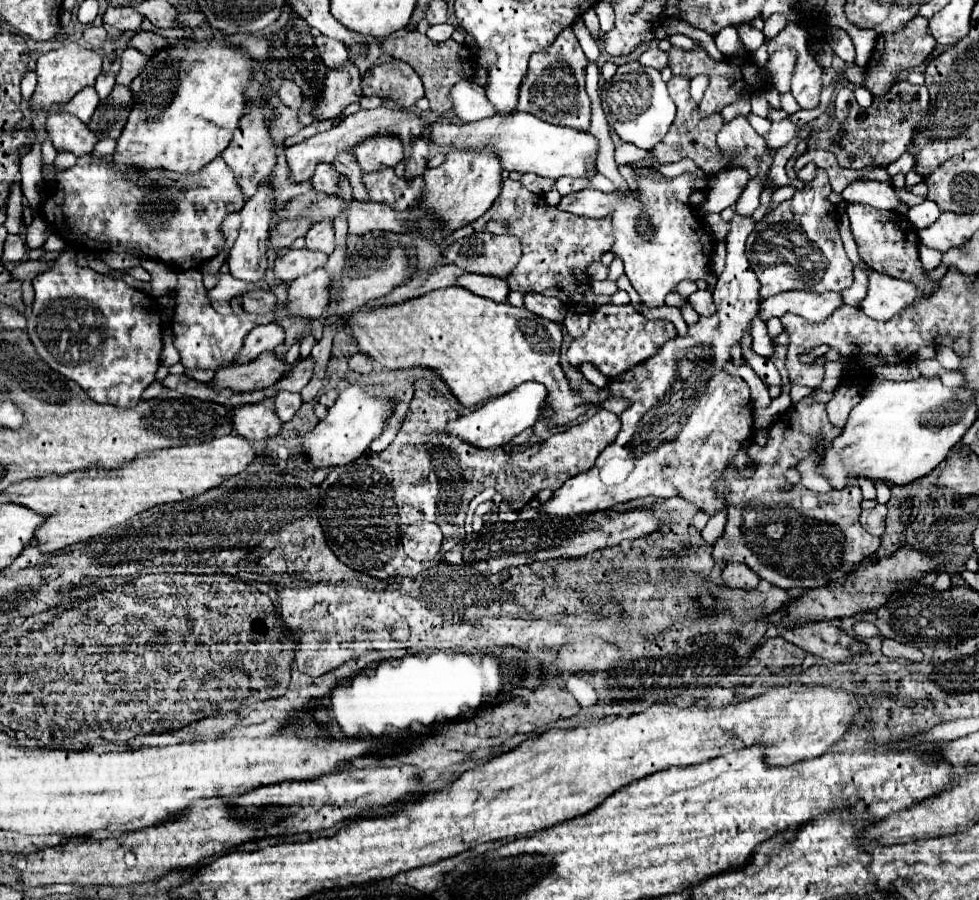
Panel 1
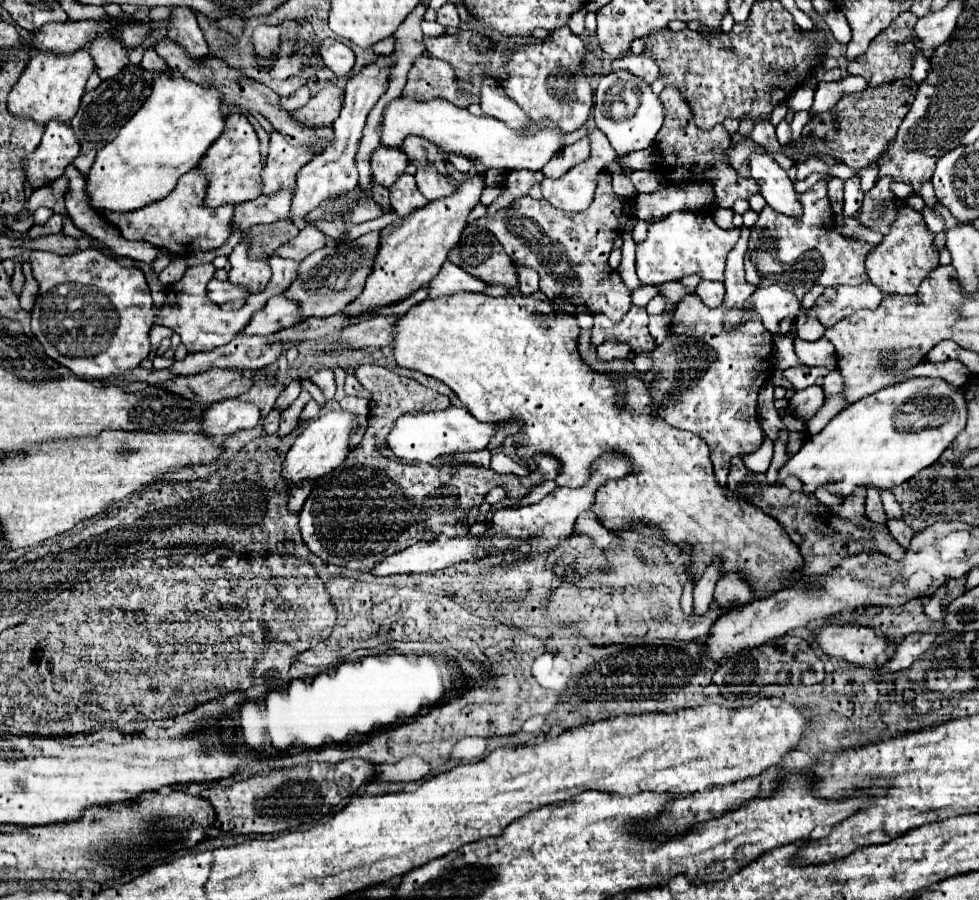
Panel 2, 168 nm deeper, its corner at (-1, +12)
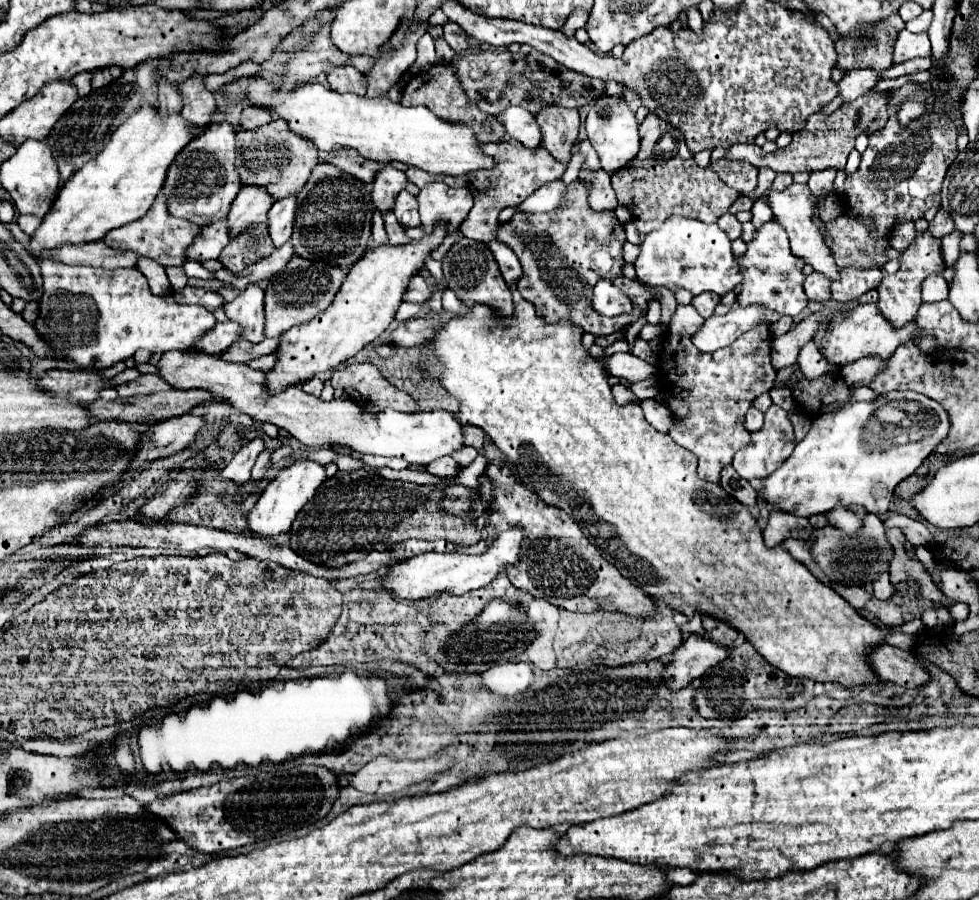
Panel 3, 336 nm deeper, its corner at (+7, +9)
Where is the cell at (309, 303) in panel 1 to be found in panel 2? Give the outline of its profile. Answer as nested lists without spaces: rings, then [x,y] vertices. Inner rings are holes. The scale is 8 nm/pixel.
[[[274,296],[264,306],[264,310],[260,310],[258,314],[254,314],[254,318],[250,318],[250,322],[246,324],[246,330],[242,330],[242,334],[268,336],[268,334],[274,334],[282,328],[296,326],[298,322],[300,322],[298,304],[290,302],[282,296]]]

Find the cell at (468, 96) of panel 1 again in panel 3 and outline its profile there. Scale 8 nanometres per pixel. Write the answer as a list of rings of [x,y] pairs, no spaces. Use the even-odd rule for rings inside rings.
[[[508,105],[506,109],[502,109],[496,119],[504,125],[506,133],[520,141],[522,145],[526,145],[528,149],[536,149],[540,143],[540,133],[538,133],[538,125],[534,121],[534,115],[528,113],[522,107],[516,105]]]

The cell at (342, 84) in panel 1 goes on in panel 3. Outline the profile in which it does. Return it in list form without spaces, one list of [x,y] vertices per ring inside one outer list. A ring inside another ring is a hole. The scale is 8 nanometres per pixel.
[[[274,119],[252,131],[238,131],[238,173],[242,183],[266,185],[270,193],[274,193],[274,201],[278,197],[288,197],[290,193],[298,193],[310,177],[310,171],[320,161],[318,149],[310,139],[294,133],[284,119]]]

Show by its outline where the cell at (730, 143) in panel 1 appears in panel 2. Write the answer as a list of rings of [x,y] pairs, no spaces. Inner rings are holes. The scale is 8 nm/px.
[[[750,154],[750,174],[758,184],[758,192],[766,198],[766,202],[780,214],[800,218],[802,204],[798,192],[794,190],[792,180],[786,170],[782,170],[770,154]]]

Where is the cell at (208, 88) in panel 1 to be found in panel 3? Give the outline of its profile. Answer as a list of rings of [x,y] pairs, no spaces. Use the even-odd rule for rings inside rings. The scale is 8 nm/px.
[[[142,105],[138,113],[134,113],[130,119],[126,119],[114,133],[104,151],[100,151],[92,161],[88,161],[78,173],[74,173],[64,189],[58,191],[54,205],[50,213],[44,217],[42,225],[36,229],[32,235],[32,253],[38,253],[38,249],[48,249],[48,247],[58,247],[64,243],[90,243],[90,241],[100,241],[110,229],[122,227],[126,223],[132,223],[140,217],[146,215],[146,211],[152,207],[156,195],[166,183],[166,175],[170,165],[174,163],[176,155],[196,137],[198,127],[192,125],[190,121],[184,121],[180,113],[170,113],[162,115],[158,107],[152,105]]]

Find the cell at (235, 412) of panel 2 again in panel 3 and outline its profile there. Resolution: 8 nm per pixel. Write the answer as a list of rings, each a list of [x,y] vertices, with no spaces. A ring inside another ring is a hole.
[[[180,415],[180,417],[172,417],[172,419],[162,421],[162,425],[156,425],[154,429],[146,429],[144,431],[146,445],[142,445],[142,453],[138,455],[138,465],[134,465],[134,469],[138,469],[144,461],[158,459],[158,457],[168,457],[168,455],[174,455],[174,453],[190,447],[196,441],[196,435],[200,433],[200,429],[204,425],[206,425],[206,421],[200,415]]]

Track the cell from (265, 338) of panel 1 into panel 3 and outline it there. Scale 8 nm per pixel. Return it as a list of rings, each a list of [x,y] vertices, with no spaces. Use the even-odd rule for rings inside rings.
[[[148,373],[148,375],[142,375],[136,381],[120,385],[118,395],[120,397],[134,397],[134,395],[148,395],[148,393],[170,391],[170,389],[172,389],[172,385],[164,377],[160,377],[158,373]]]

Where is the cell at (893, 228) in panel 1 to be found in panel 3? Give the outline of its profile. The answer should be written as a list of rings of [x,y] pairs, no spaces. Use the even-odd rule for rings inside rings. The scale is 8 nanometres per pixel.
[[[924,231],[924,233],[916,233],[916,237],[912,239],[912,243],[900,253],[898,257],[900,261],[900,269],[892,275],[886,275],[882,277],[880,285],[878,285],[878,309],[882,313],[886,313],[888,321],[894,325],[894,327],[902,327],[906,325],[908,321],[912,321],[918,313],[918,307],[920,307],[920,285],[922,281],[930,275],[930,273],[942,273],[944,269],[944,261],[942,261],[942,253],[940,253],[940,239],[932,237],[930,231]]]

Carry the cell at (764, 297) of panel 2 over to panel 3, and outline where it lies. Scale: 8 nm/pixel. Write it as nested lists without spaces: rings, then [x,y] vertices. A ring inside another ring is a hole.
[[[734,303],[726,315],[712,315],[706,319],[702,329],[694,335],[694,345],[702,351],[718,351],[722,347],[732,345],[742,333],[750,331],[752,327],[764,323],[770,325],[764,317],[764,305],[748,305],[742,307]]]

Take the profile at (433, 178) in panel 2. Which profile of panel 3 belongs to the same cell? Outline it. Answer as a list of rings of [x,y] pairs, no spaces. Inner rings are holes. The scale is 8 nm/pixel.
[[[426,185],[420,189],[416,199],[424,229],[430,229],[434,221],[444,219],[450,223],[450,231],[454,231],[474,205],[474,197],[466,187],[448,185]]]

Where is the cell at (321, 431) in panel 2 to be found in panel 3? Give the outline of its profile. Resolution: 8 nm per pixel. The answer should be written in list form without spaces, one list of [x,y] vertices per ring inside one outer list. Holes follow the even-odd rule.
[[[308,459],[306,461],[296,461],[296,463],[280,469],[278,475],[262,491],[258,503],[254,505],[254,509],[248,515],[248,527],[250,527],[250,531],[260,533],[264,537],[288,531],[290,525],[292,525],[292,521],[294,521],[294,517],[302,509],[302,505],[306,505],[306,501],[310,501],[310,497],[314,497],[318,485],[324,479],[326,479],[326,469],[318,461],[308,461]]]

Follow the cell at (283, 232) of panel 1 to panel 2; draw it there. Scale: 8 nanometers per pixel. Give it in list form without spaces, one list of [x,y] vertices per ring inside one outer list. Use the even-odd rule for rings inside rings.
[[[278,220],[274,224],[258,224],[248,230],[248,254],[250,258],[268,258],[272,250],[286,244],[298,234],[298,228],[290,220]]]

